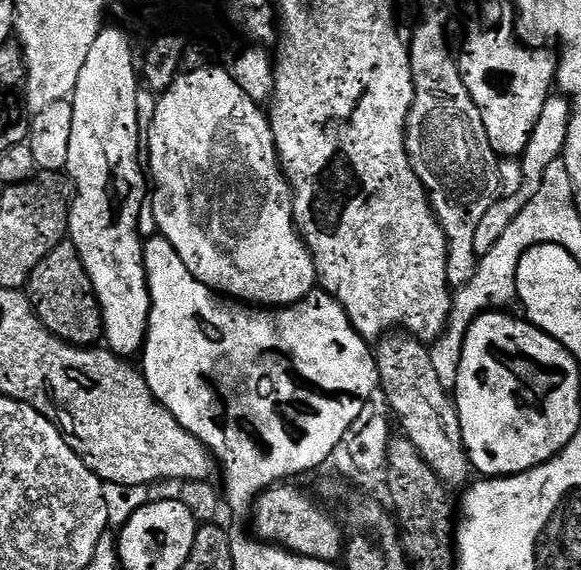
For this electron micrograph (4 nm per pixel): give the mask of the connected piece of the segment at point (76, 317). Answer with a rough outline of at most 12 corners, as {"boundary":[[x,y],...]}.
{"boundary":[[70,242],[25,285],[37,318],[58,340],[104,339],[93,282]]}

